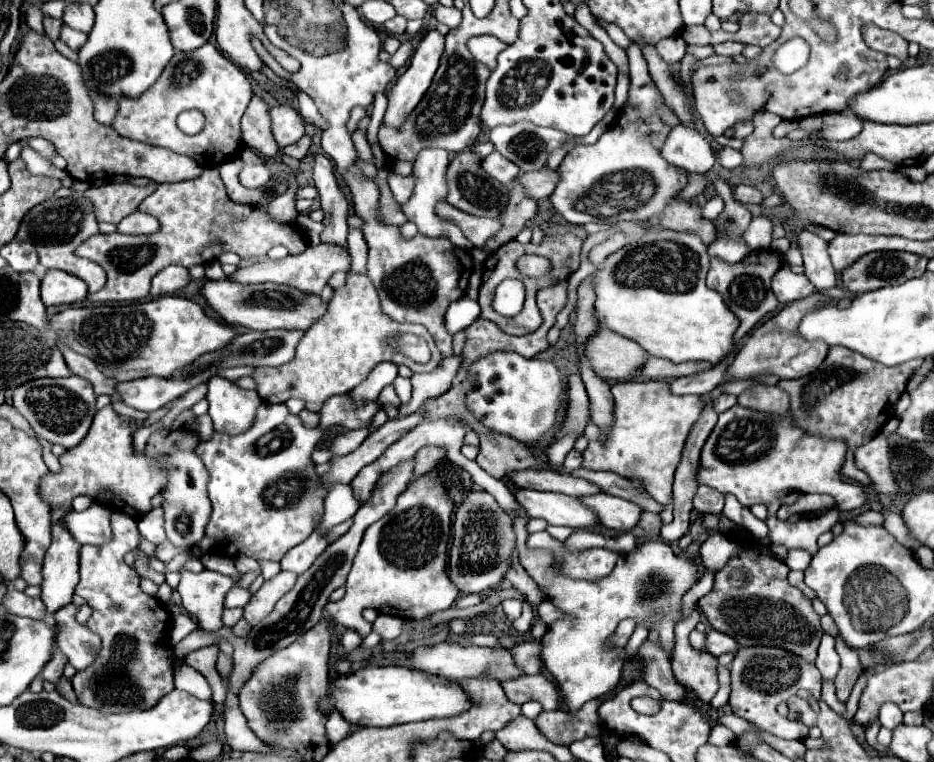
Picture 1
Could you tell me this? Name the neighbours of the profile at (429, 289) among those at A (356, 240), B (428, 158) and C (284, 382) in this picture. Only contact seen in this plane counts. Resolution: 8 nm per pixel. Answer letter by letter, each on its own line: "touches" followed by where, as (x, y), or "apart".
A: touches (368, 249)
B: touches (446, 237)
C: touches (403, 322)

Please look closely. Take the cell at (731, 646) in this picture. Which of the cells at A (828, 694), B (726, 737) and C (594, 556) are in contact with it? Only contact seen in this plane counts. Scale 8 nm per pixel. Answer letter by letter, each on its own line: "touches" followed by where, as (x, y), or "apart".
A: apart
B: apart
C: apart

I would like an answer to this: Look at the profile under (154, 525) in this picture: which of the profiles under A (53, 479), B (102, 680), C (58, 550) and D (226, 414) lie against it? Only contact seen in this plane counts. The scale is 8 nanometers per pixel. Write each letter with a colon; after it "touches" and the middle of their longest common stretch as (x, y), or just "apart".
A: touches (145, 514)
B: touches (138, 528)
C: apart
D: apart

